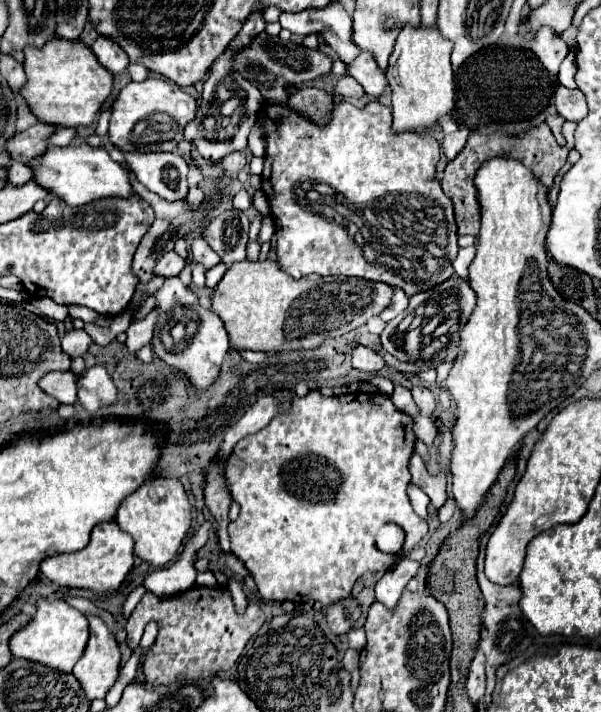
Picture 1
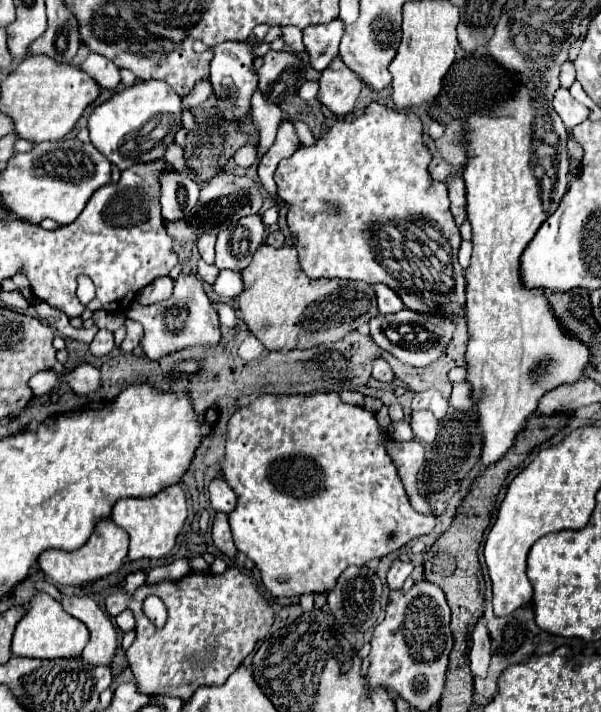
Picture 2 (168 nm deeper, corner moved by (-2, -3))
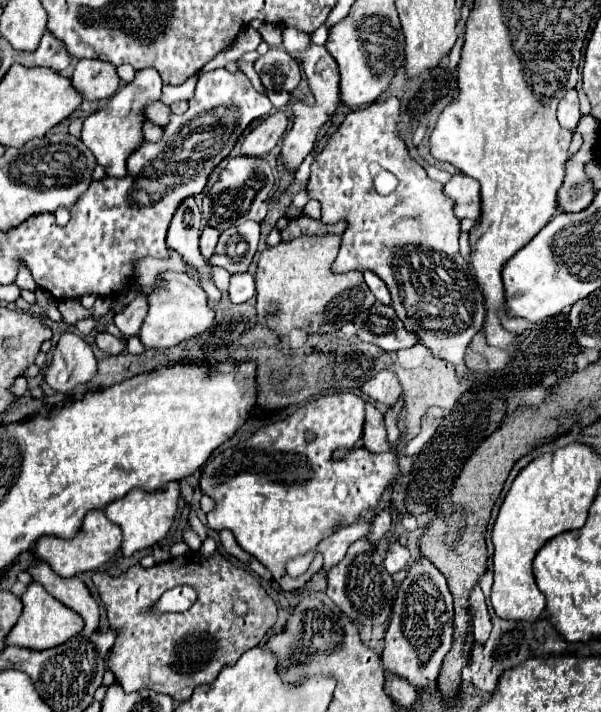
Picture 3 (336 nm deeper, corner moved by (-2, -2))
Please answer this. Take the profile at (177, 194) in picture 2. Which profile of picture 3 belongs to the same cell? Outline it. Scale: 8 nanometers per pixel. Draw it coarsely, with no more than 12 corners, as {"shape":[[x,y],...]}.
{"shape":[[194,198],[180,202],[166,244],[202,276],[210,306],[222,294],[198,250],[200,214]]}

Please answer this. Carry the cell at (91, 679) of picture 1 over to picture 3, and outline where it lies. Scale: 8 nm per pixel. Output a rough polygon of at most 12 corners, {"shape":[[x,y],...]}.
{"shape":[[48,564],[30,574],[56,600],[98,632],[100,608],[80,578],[62,578]]}

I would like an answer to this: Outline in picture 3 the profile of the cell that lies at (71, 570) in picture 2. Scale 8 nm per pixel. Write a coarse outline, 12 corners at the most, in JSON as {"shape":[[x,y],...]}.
{"shape":[[88,512],[72,540],[44,536],[40,560],[72,578],[114,558],[122,530]]}

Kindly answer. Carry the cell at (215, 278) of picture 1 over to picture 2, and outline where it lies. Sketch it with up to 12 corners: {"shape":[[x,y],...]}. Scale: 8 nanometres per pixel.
{"shape":[[220,271],[214,291],[222,299],[234,299],[244,291],[238,271]]}

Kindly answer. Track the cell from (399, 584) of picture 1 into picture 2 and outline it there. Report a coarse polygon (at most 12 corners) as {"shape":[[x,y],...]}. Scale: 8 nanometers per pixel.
{"shape":[[400,559],[392,561],[388,571],[388,587],[402,589],[414,565]]}

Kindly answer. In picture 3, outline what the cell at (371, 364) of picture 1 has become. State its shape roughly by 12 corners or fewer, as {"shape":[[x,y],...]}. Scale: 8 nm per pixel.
{"shape":[[380,370],[362,392],[392,406],[402,388],[392,370]]}

